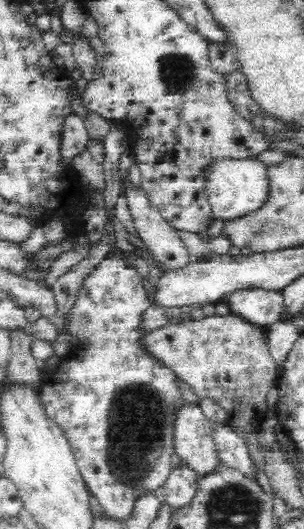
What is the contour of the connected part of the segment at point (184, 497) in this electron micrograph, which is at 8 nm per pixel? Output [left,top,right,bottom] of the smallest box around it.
[161,461,199,512]

